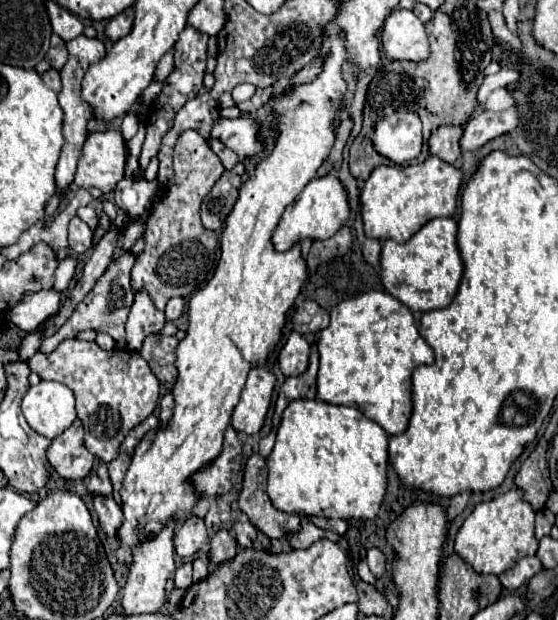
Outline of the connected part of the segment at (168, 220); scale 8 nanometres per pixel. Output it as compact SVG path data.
M186 130L180 134L174 148L174 172L172 186L148 218L144 232L146 248L136 256L136 264L130 270L132 290L144 290L154 300L158 310L164 310L170 298L186 298L208 282L214 272L218 248L216 232L206 230L200 222L200 204L224 172L220 158L210 150L208 142L198 132Z

